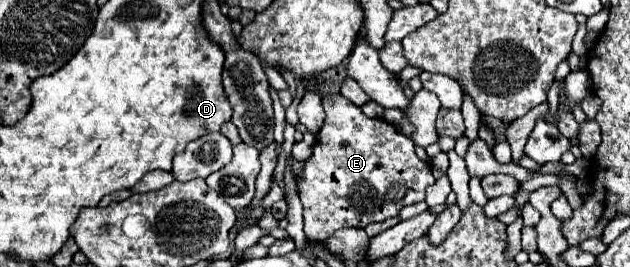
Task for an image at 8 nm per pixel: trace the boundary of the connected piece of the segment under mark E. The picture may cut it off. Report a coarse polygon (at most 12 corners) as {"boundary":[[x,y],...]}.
{"boundary":[[343,95],[297,181],[327,241],[425,199],[431,167]]}

